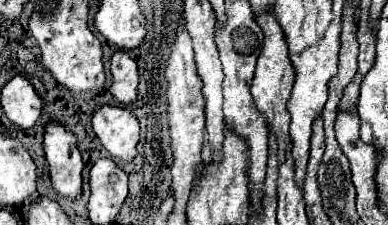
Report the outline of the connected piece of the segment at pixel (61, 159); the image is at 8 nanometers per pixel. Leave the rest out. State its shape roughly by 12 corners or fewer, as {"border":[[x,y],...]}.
{"border":[[49,123],[43,151],[53,189],[79,199],[83,159],[73,133]]}

